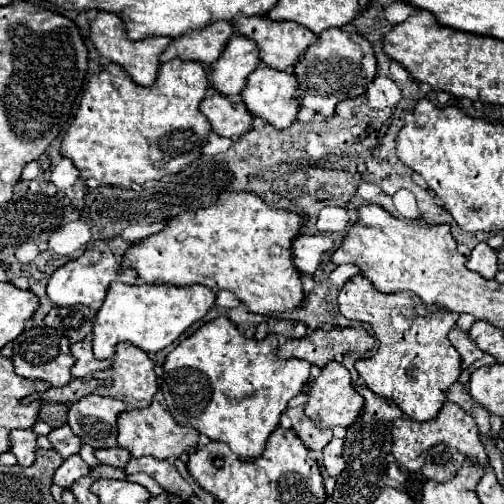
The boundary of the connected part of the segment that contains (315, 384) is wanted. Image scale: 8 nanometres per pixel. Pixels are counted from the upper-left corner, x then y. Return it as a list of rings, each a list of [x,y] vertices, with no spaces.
[[[328,361],[326,367],[320,369],[320,375],[310,379],[306,395],[308,395],[308,403],[306,403],[308,417],[312,417],[318,425],[324,425],[324,427],[336,427],[336,425],[348,427],[348,425],[352,425],[352,421],[360,415],[362,405],[364,405],[362,395],[358,395],[352,387],[348,369],[338,361]]]

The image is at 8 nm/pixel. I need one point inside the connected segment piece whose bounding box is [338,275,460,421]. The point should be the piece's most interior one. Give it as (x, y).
(415, 364)

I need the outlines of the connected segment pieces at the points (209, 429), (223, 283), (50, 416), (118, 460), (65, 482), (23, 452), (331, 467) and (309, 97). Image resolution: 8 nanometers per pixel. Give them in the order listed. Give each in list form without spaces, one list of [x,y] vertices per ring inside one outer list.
[[[226,315],[204,323],[164,361],[160,391],[168,411],[180,425],[190,425],[210,439],[224,441],[238,457],[258,457],[268,435],[278,427],[288,401],[302,393],[310,379],[312,365],[308,361],[280,359],[276,351],[278,337],[274,333],[268,333],[264,341],[248,339]]]
[[[226,193],[216,205],[196,211],[184,211],[166,221],[164,229],[134,243],[122,257],[126,269],[138,273],[140,283],[170,283],[170,285],[204,285],[208,289],[232,291],[250,311],[266,315],[272,311],[292,311],[304,299],[300,273],[292,265],[292,239],[300,233],[304,215],[266,205],[254,193]]]
[[[44,403],[44,407],[40,409],[40,419],[44,423],[48,423],[52,429],[56,427],[64,427],[66,425],[66,405],[58,405],[58,403]]]
[[[112,447],[112,449],[98,449],[96,453],[96,459],[102,463],[102,465],[112,465],[112,467],[118,467],[118,469],[124,469],[126,463],[130,461],[130,453],[120,449],[120,447]]]
[[[72,455],[56,469],[54,483],[62,489],[68,489],[74,481],[78,481],[80,477],[86,477],[88,473],[90,473],[90,467],[80,459],[80,455]]]
[[[14,429],[10,431],[10,451],[16,455],[18,465],[28,467],[34,461],[36,451],[36,433],[32,429]]]
[[[332,439],[326,447],[324,447],[324,467],[328,471],[328,475],[336,477],[342,473],[344,469],[344,459],[342,459],[342,439]]]
[[[328,29],[318,35],[318,41],[294,65],[294,75],[300,81],[300,97],[304,99],[304,107],[332,117],[340,101],[366,93],[368,83],[376,77],[376,67],[378,61],[366,37],[356,31]]]

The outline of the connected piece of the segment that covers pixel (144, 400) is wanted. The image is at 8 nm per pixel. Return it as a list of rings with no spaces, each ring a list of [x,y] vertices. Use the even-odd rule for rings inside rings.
[[[118,343],[116,353],[114,353],[114,365],[108,367],[106,371],[92,373],[92,377],[98,379],[96,393],[120,399],[130,409],[148,407],[152,403],[154,393],[158,391],[158,379],[156,379],[156,373],[154,373],[154,361],[148,357],[148,353],[144,353],[142,349],[136,349],[132,343]]]

